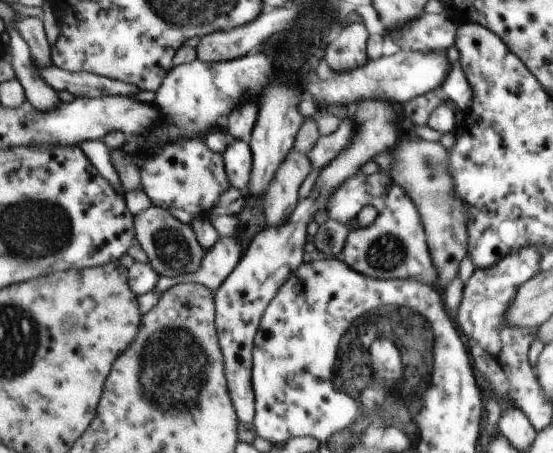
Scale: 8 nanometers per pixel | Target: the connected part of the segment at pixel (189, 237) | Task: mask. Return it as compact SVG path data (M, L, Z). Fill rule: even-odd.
M152 205L136 215L135 224L137 239L161 276L180 277L196 273L202 267L207 249L200 243L194 226L184 223L174 212Z

